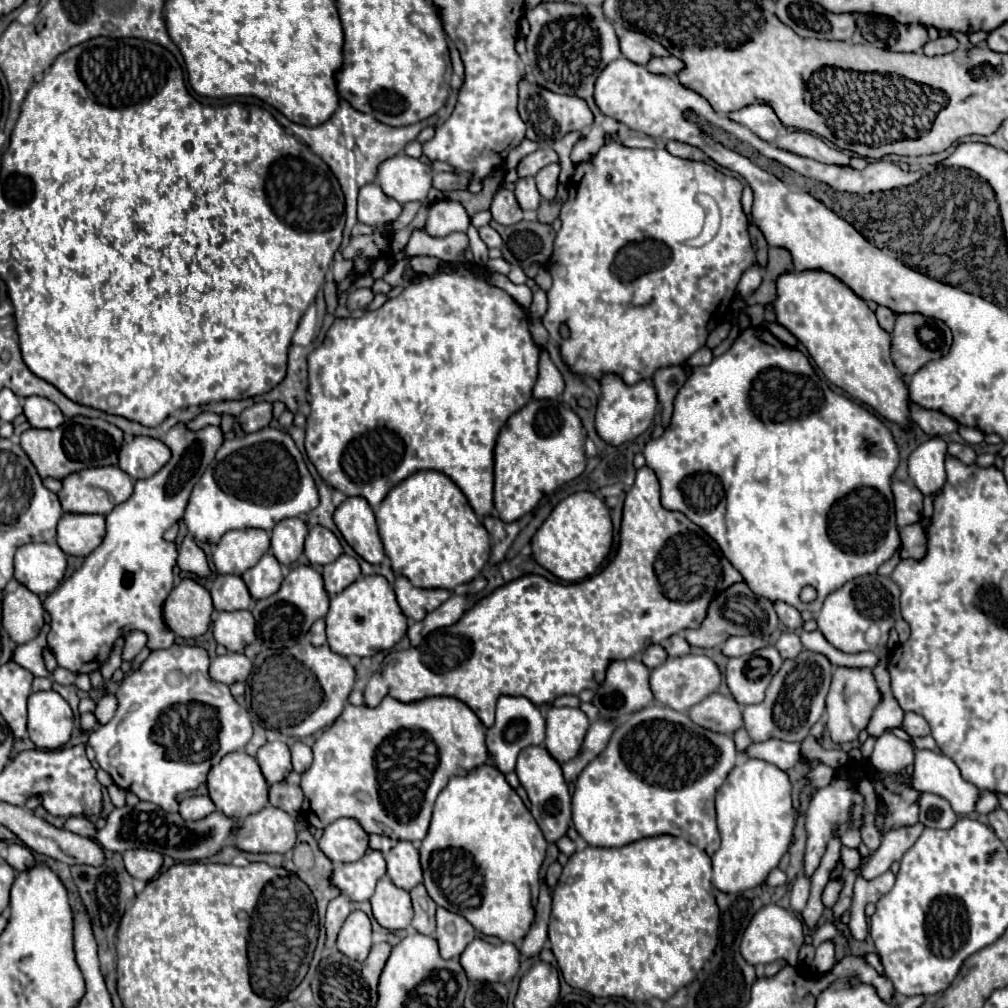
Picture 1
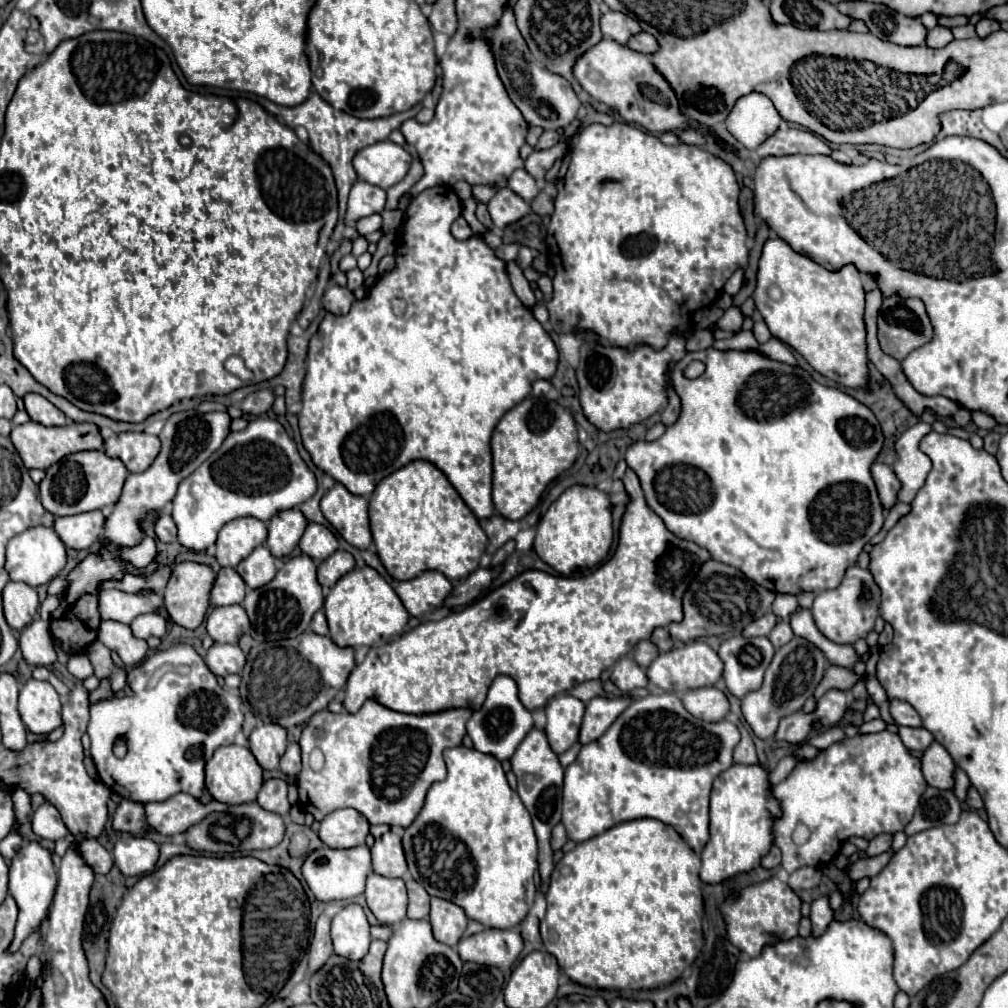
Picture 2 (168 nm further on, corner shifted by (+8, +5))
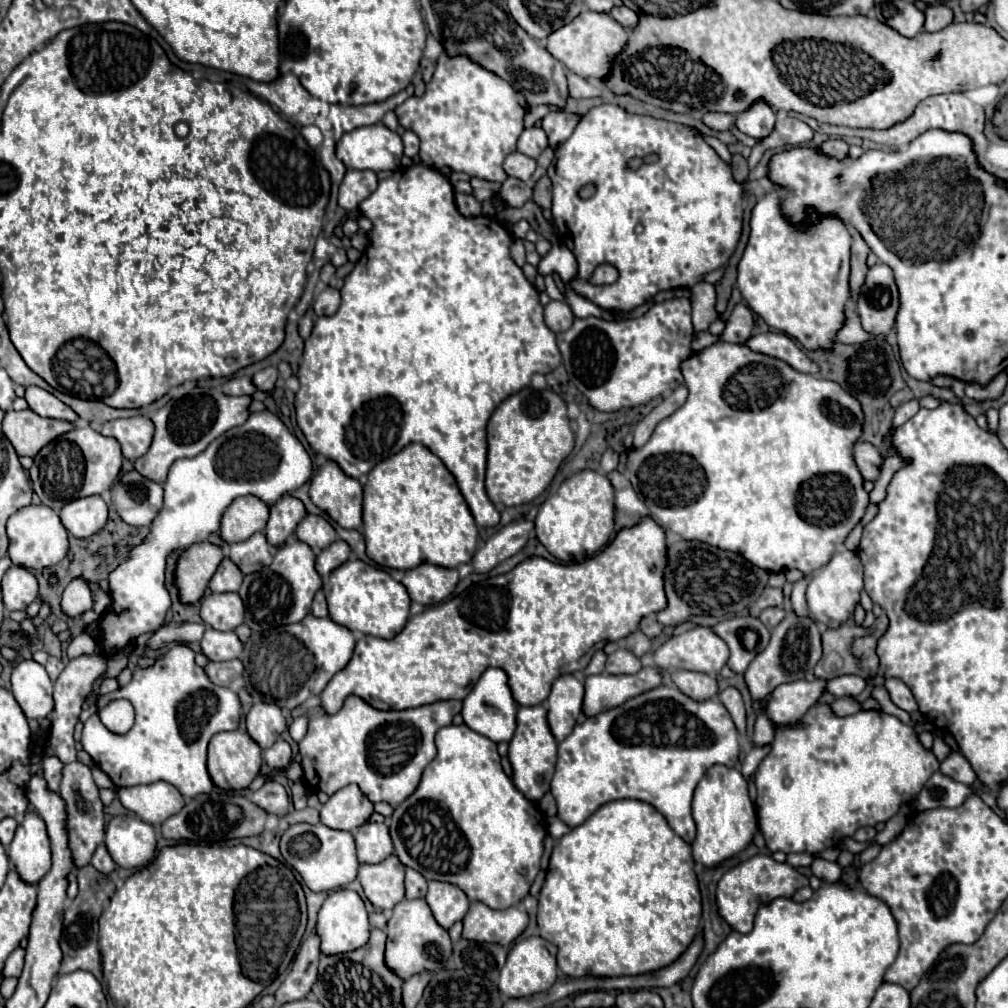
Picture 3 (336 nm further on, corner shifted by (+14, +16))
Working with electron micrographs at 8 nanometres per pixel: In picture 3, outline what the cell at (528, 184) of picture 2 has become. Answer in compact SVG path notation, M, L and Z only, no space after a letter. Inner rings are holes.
M513 152L513 154L509 154L509 156L505 158L503 170L505 170L509 176L527 182L527 180L531 178L531 174L535 172L535 160L529 158L529 156L525 156L525 154L521 154L521 152Z

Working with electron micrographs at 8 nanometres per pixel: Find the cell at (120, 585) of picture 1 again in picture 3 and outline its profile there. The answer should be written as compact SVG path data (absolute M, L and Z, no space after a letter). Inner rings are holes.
M195 388L193 396L183 396L177 400L169 400L163 408L159 408L153 416L155 436L149 452L135 460L135 470L141 472L147 480L157 484L165 482L169 466L179 458L193 458L203 452L211 440L243 424L249 416L249 396L225 396L217 388Z

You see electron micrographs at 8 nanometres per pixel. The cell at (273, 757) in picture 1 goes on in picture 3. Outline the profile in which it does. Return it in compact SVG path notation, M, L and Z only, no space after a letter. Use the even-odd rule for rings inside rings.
M257 702L247 714L247 734L259 744L261 750L273 746L273 742L287 728L281 710L275 704Z

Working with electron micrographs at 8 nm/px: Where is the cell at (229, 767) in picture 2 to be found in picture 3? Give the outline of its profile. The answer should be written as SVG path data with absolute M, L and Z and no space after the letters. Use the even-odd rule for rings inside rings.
M219 732L209 742L207 770L215 786L243 790L259 774L261 748L247 732Z

